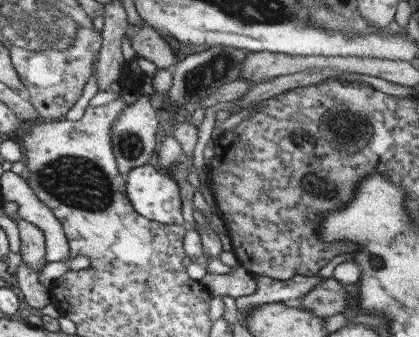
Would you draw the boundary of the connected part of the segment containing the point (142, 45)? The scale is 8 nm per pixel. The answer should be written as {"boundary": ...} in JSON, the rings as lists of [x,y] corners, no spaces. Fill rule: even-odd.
{"boundary":[[[129,24],[124,36],[129,40],[136,56],[151,61],[158,71],[166,70],[177,61],[169,43],[159,36],[159,32],[147,25],[139,27]]]}

